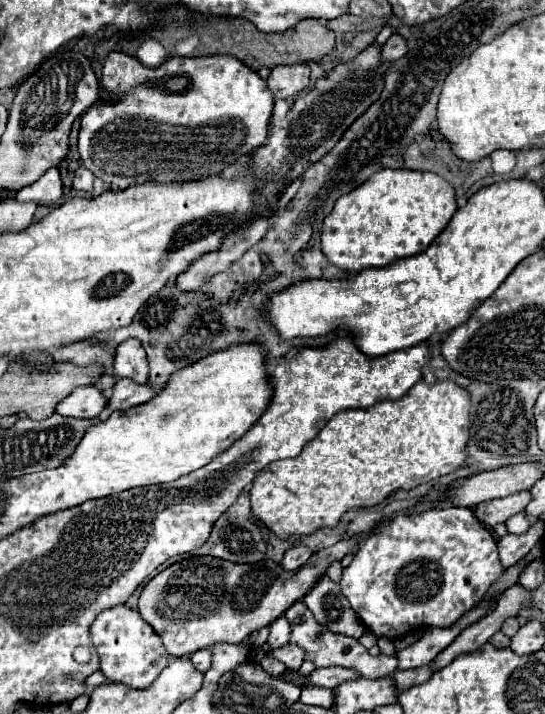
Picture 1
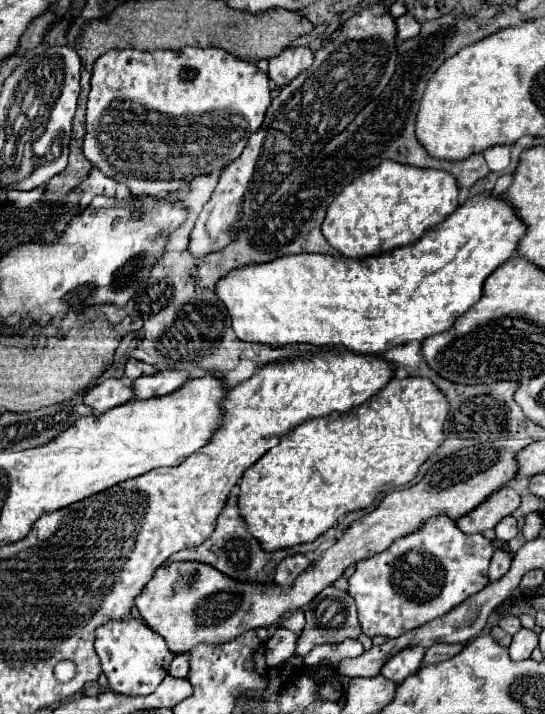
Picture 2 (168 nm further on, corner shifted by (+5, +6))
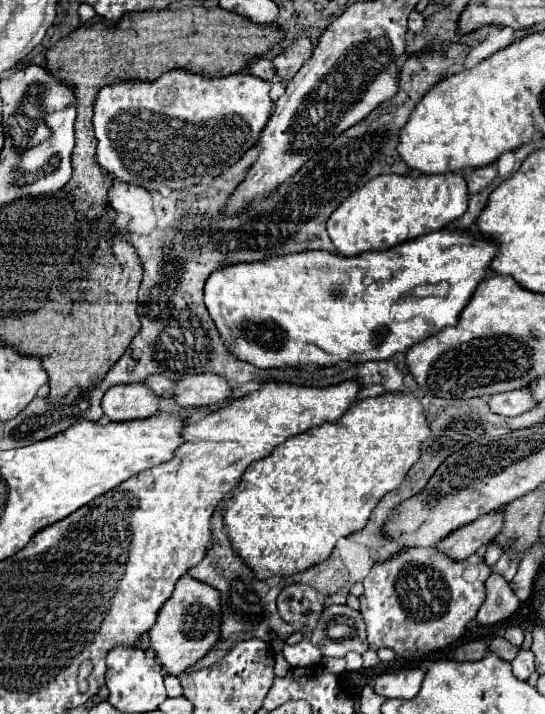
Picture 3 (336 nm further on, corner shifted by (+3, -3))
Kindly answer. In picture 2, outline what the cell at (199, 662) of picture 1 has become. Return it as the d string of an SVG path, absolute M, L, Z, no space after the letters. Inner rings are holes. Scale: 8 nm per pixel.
M187 653L175 655L175 659L171 661L171 667L169 667L169 675L183 679L183 677L187 677L187 673L189 673L189 655Z

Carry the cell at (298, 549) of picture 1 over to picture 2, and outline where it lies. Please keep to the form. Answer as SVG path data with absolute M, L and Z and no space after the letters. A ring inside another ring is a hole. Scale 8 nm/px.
M293 555L287 557L279 563L277 571L275 571L275 583L279 587L291 587L293 581L301 575L301 571L305 571L309 567L309 561L305 555Z

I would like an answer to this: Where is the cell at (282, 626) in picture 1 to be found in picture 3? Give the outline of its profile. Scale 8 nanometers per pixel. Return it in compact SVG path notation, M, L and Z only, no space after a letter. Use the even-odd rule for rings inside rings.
M309 638L301 640L299 644L295 646L285 646L283 648L283 656L285 660L291 664L291 666L301 666L301 668L307 668L307 666L315 666L321 662L321 652L317 646L313 646L309 642Z

